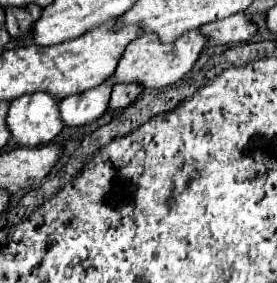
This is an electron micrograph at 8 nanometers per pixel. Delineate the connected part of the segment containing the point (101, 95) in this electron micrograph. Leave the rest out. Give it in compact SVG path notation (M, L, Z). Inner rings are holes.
M102 82L100 86L90 88L88 92L80 92L76 96L64 98L60 104L60 116L64 120L64 126L92 124L108 110L110 92L112 92L112 86Z

